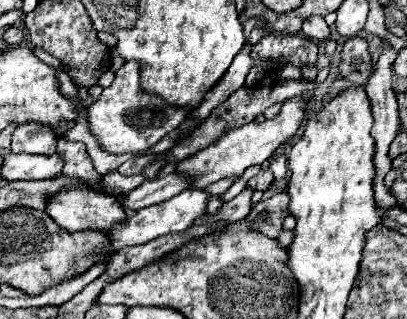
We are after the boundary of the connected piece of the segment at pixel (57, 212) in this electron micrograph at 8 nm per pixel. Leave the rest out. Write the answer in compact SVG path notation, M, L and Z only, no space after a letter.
M63 188L47 198L45 210L61 228L67 228L69 232L79 232L83 228L99 228L107 234L111 224L125 220L125 212L115 200L115 196L95 192L93 188Z

